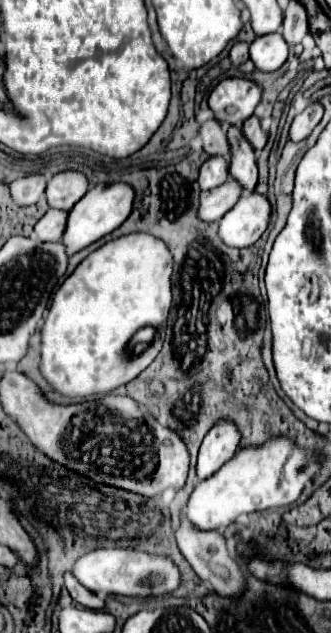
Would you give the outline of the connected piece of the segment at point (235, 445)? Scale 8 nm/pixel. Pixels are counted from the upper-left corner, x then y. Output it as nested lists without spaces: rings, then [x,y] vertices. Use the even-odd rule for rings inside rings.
[[[217,421],[211,431],[205,435],[199,459],[197,459],[197,475],[199,479],[211,477],[225,461],[229,461],[235,455],[235,449],[239,449],[239,431],[231,421]]]

